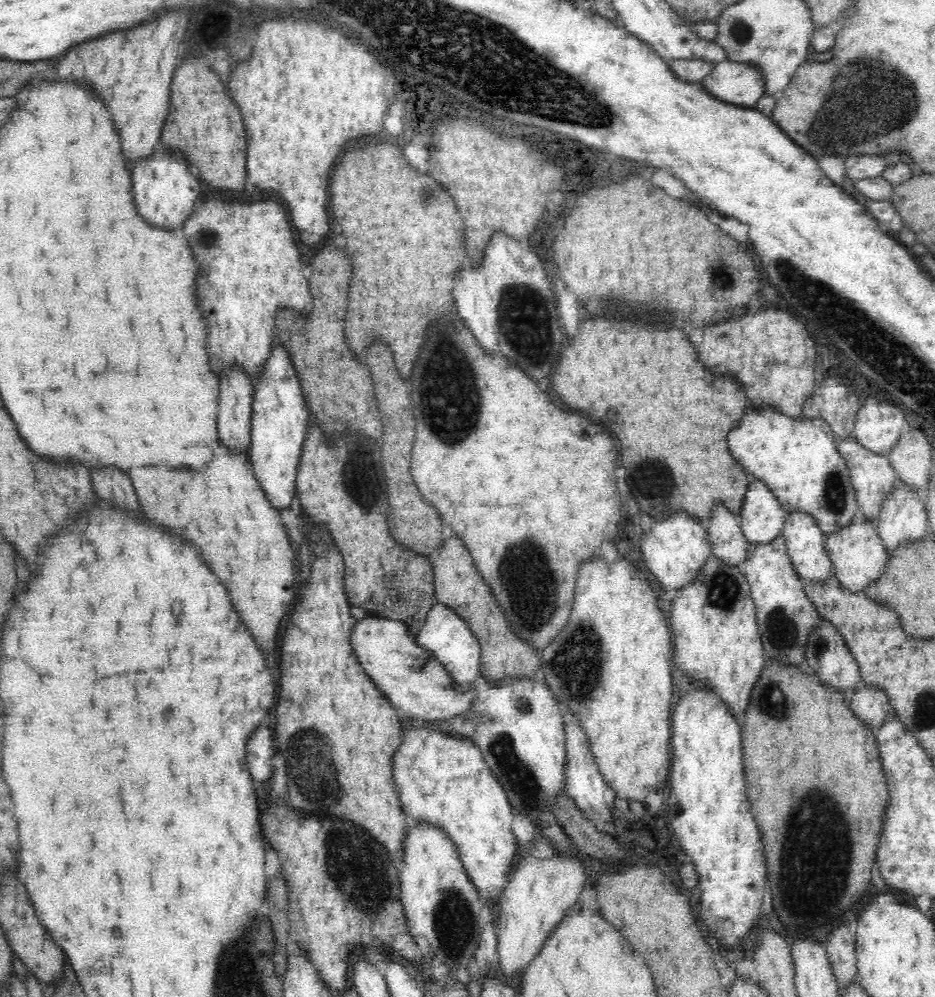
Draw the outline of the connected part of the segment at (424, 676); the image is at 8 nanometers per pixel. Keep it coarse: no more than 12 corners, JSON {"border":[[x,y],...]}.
{"border":[[357,620],[358,661],[394,708],[424,723],[474,708],[476,683],[410,638],[404,623]]}

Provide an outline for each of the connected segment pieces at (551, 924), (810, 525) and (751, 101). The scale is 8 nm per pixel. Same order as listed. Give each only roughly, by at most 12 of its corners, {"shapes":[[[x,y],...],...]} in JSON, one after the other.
{"shapes":[[[518,853],[498,898],[511,979],[577,904],[581,854]],[[786,513],[788,556],[803,582],[833,572],[812,513]],[[750,61],[716,63],[701,83],[718,100],[753,108],[766,90]]]}

